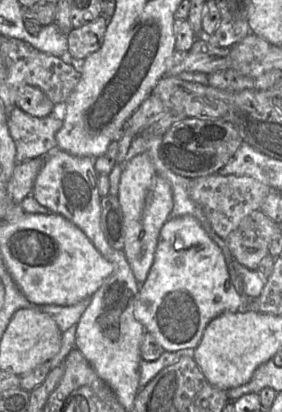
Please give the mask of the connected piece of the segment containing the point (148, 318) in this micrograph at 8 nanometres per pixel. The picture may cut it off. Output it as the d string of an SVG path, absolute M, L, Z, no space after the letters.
M184 215L169 218L160 231L153 264L145 282L139 287L134 316L164 351L182 355L199 345L205 328L214 318L224 312L235 313L248 310L249 307L255 308L253 300L235 289L221 248L209 237L198 219Z

